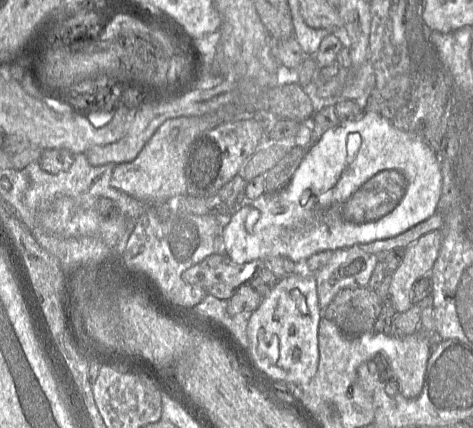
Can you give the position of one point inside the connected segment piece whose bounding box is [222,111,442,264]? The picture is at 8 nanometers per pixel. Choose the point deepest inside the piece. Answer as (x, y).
(366, 180)

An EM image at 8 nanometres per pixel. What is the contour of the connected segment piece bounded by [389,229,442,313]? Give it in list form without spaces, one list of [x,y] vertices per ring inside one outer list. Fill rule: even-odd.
[[[431,231],[406,248],[402,263],[392,274],[389,299],[397,313],[408,311],[412,306],[414,284],[432,271],[442,242],[442,231]]]

